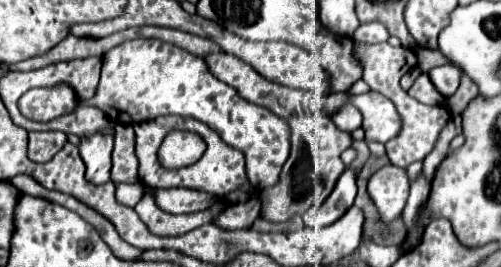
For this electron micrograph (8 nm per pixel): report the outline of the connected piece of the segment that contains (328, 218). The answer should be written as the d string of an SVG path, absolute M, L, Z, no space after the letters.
M346 169L342 177L338 179L332 195L324 201L324 205L312 215L304 213L304 223L306 225L330 225L338 221L346 213L346 209L354 203L354 197L356 197L356 173L352 169Z

